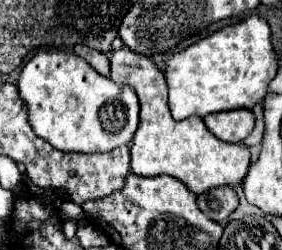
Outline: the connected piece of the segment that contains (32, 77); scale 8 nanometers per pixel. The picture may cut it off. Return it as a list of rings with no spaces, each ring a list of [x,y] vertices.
[[[38,52],[24,68],[18,80],[20,96],[28,104],[28,120],[32,130],[50,142],[56,150],[64,152],[110,152],[118,146],[130,146],[138,128],[138,96],[126,84],[116,84],[100,76],[88,62],[80,60],[74,52]]]

